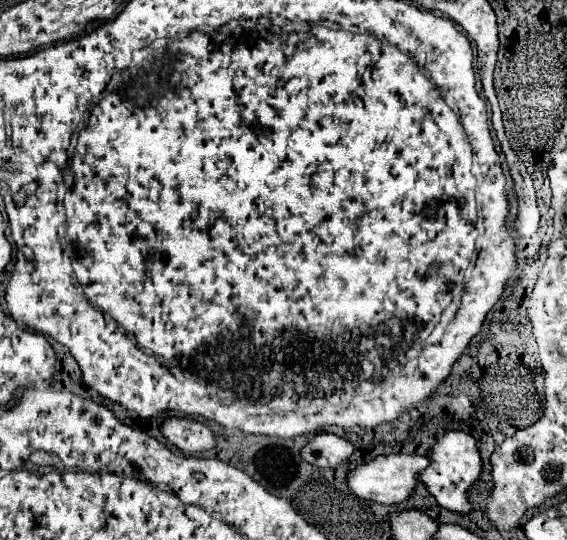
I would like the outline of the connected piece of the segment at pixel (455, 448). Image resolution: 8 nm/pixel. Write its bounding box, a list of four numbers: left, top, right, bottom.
[420,430,482,514]

